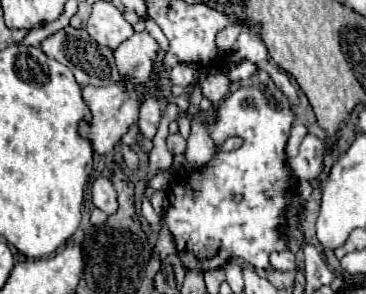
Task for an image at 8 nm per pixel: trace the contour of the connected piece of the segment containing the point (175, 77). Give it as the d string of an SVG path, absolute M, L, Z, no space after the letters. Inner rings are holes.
M180 63L174 69L170 69L170 81L180 87L190 87L194 83L194 69L186 63Z

